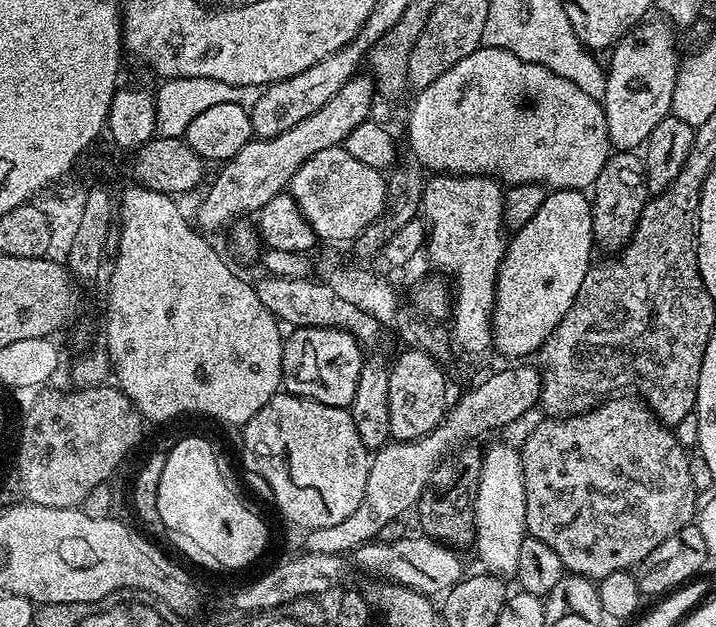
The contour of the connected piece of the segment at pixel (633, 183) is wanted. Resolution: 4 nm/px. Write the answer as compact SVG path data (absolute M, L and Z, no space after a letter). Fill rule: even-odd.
M613 151L608 157L602 174L598 174L595 184L590 189L592 201L592 238L597 245L619 250L627 244L638 226L638 218L648 205L648 175L644 161L635 151Z

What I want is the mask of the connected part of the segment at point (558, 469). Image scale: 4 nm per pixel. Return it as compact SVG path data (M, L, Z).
M608 398L596 405L595 408L589 408L587 412L581 412L579 416L557 416L555 418L541 419L541 424L529 434L524 440L524 445L519 445L520 461L522 462L522 474L526 482L526 522L528 527L528 535L538 538L542 542L546 542L546 546L550 546L550 550L554 550L554 554L558 554L558 558L562 558L565 569L573 576L586 576L593 582L599 582L602 578L606 578L606 574L614 574L615 572L626 572L635 569L643 562L650 550L654 550L654 546L662 546L662 542L666 542L666 538L670 538L670 534L678 534L678 530L682 530L688 524L693 523L698 516L698 501L696 502L696 484L692 481L692 464L688 461L689 449L680 443L680 439L676 437L675 431L669 425L660 423L656 415L652 413L651 408L643 399L636 400L616 400L620 398Z

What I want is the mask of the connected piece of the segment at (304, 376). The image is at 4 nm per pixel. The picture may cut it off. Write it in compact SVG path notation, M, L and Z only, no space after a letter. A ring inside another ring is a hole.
M297 328L284 341L282 388L326 406L348 408L358 390L358 374L366 359L360 341L341 328Z

